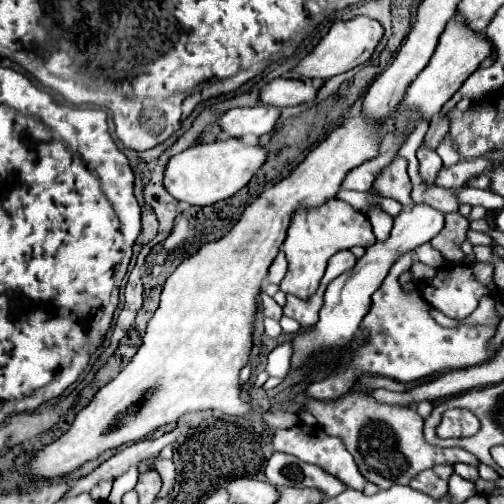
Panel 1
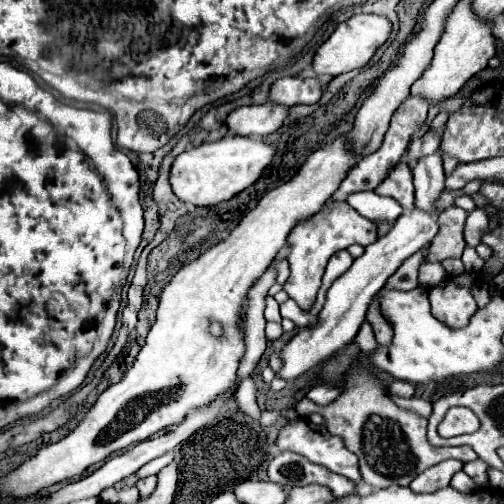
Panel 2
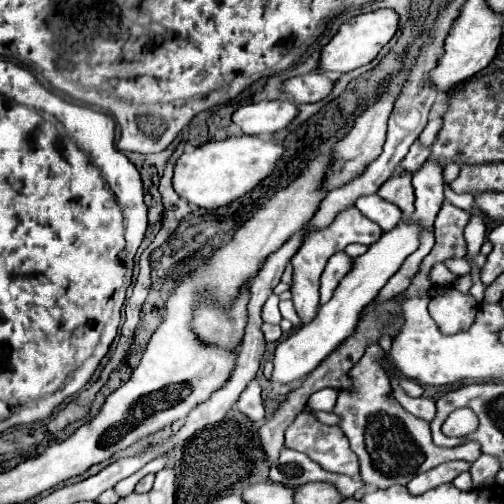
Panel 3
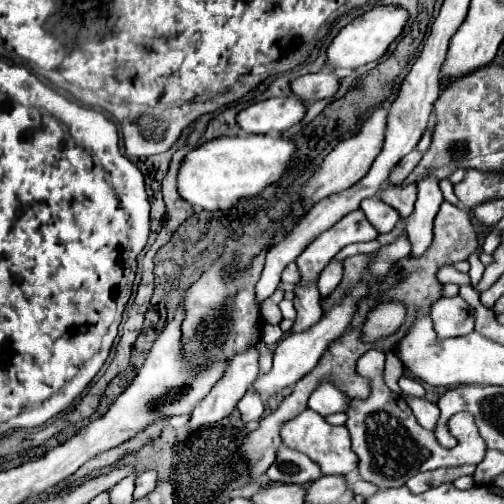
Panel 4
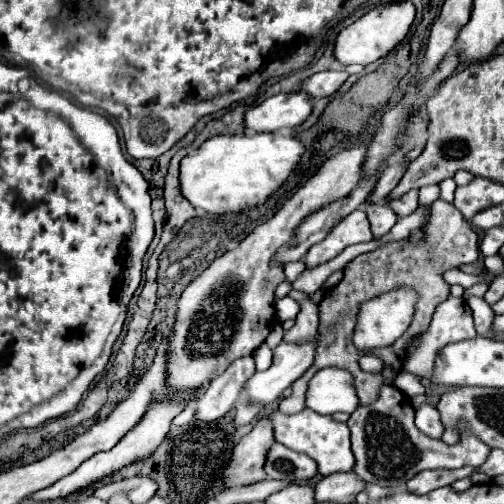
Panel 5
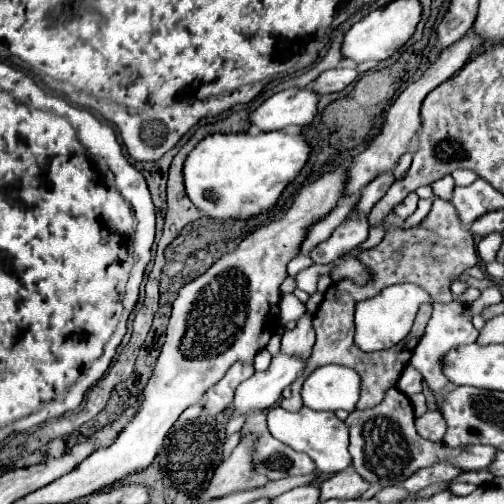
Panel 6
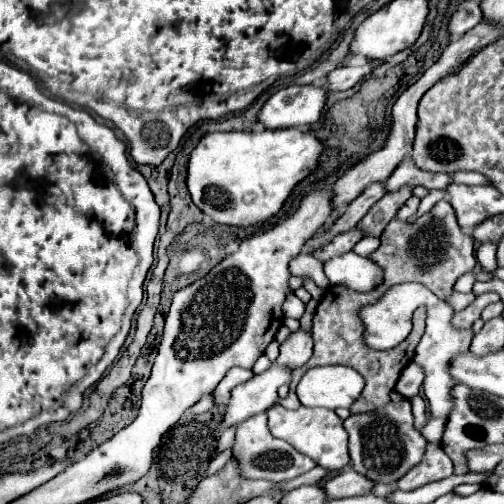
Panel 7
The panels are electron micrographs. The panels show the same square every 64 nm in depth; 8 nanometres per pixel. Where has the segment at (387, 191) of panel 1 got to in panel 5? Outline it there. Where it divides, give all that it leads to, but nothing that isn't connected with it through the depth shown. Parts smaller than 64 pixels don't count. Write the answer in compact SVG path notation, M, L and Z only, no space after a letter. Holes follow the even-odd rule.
M410 190L408 194L404 194L400 200L392 200L388 202L388 206L402 218L402 216L408 216L412 214L416 208L418 208L418 200L416 200L418 192L416 190Z

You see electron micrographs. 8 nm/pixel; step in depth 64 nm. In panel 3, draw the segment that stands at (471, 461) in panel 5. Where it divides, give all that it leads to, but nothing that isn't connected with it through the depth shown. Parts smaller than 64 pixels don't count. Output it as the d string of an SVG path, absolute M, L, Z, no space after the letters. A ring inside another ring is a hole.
M378 344L366 348L366 354L352 368L352 392L340 392L334 412L342 416L338 424L350 440L352 450L360 458L360 474L368 486L388 488L394 484L406 486L418 472L428 472L438 464L452 460L474 462L480 458L480 444L466 442L456 448L440 448L432 442L428 422L406 412L390 394L390 382L384 368L384 350Z

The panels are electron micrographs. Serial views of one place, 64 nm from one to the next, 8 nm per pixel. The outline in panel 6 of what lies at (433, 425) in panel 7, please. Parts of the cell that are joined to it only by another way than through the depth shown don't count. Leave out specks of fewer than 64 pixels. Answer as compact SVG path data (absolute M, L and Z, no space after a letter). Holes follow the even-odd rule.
M428 410L424 416L416 420L416 430L430 442L442 442L446 432L444 416L438 410Z

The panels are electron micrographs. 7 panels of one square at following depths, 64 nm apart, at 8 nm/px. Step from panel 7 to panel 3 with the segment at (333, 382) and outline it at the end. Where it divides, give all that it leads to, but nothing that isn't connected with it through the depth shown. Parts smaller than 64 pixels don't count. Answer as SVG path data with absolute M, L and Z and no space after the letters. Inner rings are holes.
M318 390L310 396L308 406L312 412L332 412L332 408L336 406L336 398L338 390Z

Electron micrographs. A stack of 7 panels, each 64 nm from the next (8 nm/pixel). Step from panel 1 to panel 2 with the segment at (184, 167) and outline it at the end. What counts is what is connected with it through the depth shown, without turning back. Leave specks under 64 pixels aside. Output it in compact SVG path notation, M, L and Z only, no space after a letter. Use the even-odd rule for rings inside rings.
M224 136L218 142L204 142L192 150L182 152L172 164L170 184L174 194L184 202L190 202L194 206L216 206L220 202L228 202L232 196L252 186L270 166L274 154L276 148L262 140Z

